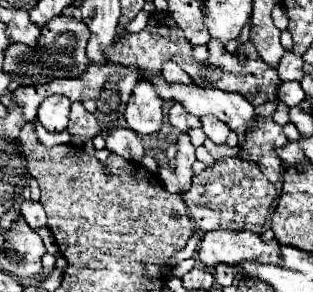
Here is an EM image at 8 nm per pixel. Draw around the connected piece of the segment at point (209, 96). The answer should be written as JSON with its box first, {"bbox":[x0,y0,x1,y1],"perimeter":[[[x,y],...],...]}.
{"bbox":[152,76,256,136],"perimeter":[[[162,76],[152,78],[152,82],[156,84],[156,90],[158,90],[160,98],[182,102],[184,108],[186,108],[190,114],[194,114],[194,116],[206,116],[206,114],[212,114],[212,116],[216,116],[218,120],[226,122],[238,136],[246,136],[246,132],[250,132],[250,128],[254,126],[254,120],[256,120],[254,106],[252,106],[242,94],[236,94],[236,92],[224,92],[224,90],[214,90],[214,88],[200,88],[200,86],[166,84],[166,80],[164,80]]]}

